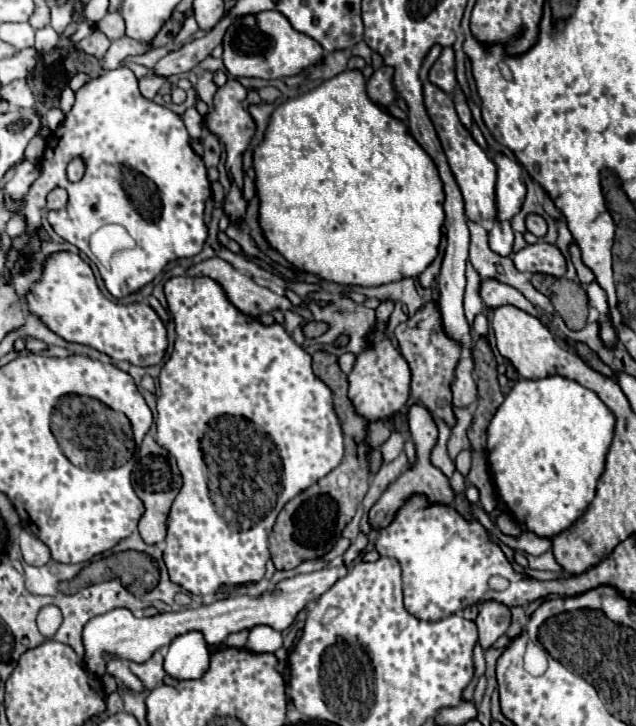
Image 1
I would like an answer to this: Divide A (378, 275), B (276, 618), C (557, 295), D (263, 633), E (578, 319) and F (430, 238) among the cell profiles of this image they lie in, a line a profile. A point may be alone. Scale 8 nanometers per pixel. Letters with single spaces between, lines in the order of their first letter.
A F
B
C E
D

